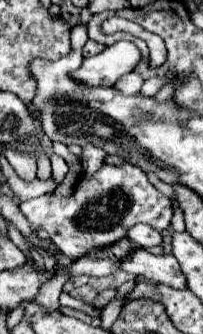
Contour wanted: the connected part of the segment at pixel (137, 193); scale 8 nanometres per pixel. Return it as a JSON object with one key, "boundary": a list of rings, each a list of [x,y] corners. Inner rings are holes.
{"boundary":[[[103,163],[91,181],[79,181],[75,185],[75,191],[69,199],[51,193],[21,201],[19,207],[29,219],[31,227],[45,229],[51,241],[71,259],[89,253],[89,249],[123,239],[125,231],[137,223],[147,223],[157,231],[165,231],[173,217],[173,203],[169,197],[157,191],[139,167],[129,163],[123,163],[123,167]]]}

